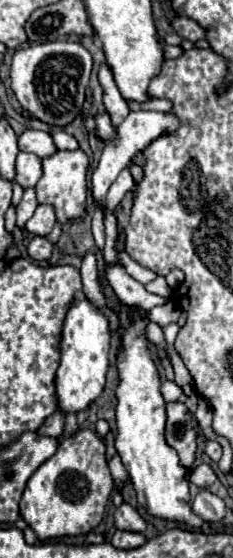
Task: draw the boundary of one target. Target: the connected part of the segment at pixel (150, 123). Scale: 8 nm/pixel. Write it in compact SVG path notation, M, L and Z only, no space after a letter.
M131 111L127 115L127 119L117 127L117 135L115 141L105 145L103 155L99 159L97 169L91 175L91 193L93 193L93 201L95 203L105 203L107 191L111 187L111 183L117 179L117 175L121 173L121 169L131 161L131 157L139 151L143 151L149 143L153 143L157 137L165 135L165 133L175 133L177 131L177 115L173 113L157 113L157 111Z

